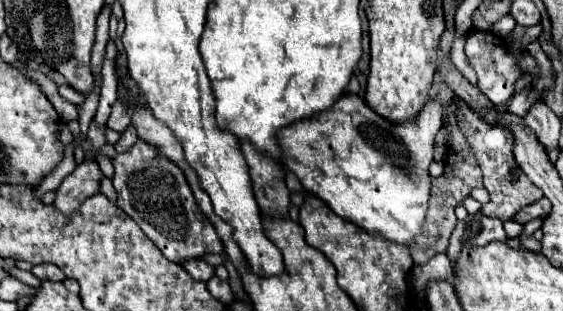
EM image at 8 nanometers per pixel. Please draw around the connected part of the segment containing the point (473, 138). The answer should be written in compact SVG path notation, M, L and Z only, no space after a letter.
M458 100L458 110L460 110L460 118L458 118L460 130L466 134L470 146L472 146L472 152L476 154L476 160L478 160L478 164L482 168L482 174L484 174L484 188L490 194L490 202L482 206L480 214L490 216L490 218L500 218L502 222L512 220L512 216L520 208L524 208L524 206L528 206L532 202L538 202L544 194L542 194L542 190L538 186L534 186L530 182L530 178L526 178L526 174L514 162L514 156L512 156L514 138L512 138L512 134L508 130L504 130L500 126L488 126L462 100Z

